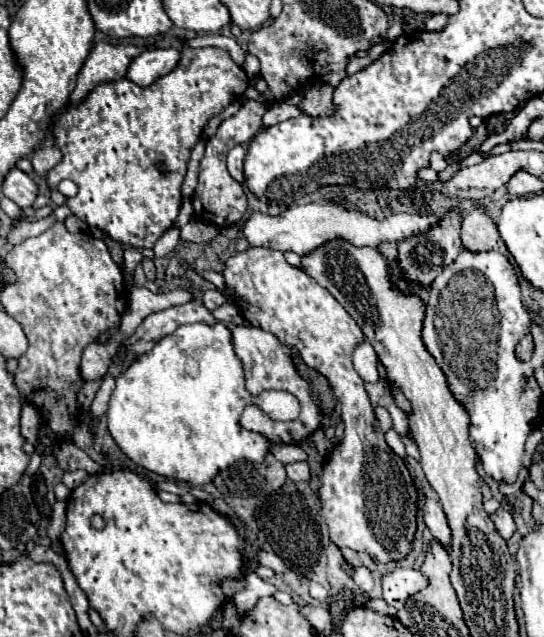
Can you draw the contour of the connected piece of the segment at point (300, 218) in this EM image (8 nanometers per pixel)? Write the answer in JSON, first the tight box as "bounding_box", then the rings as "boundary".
{"bounding_box":[244,203,440,255],"boundary":[[[308,203],[308,205],[294,205],[286,213],[278,217],[270,217],[264,213],[252,213],[244,225],[244,235],[252,247],[276,249],[276,251],[294,251],[298,255],[308,255],[316,247],[330,243],[334,239],[342,239],[352,243],[354,247],[378,247],[382,243],[402,241],[420,233],[430,231],[440,223],[440,215],[428,213],[394,213],[390,217],[378,219],[358,209],[346,209],[338,203]]]}

